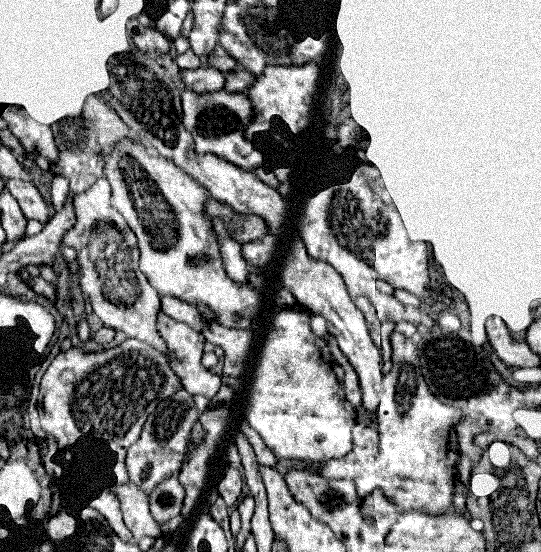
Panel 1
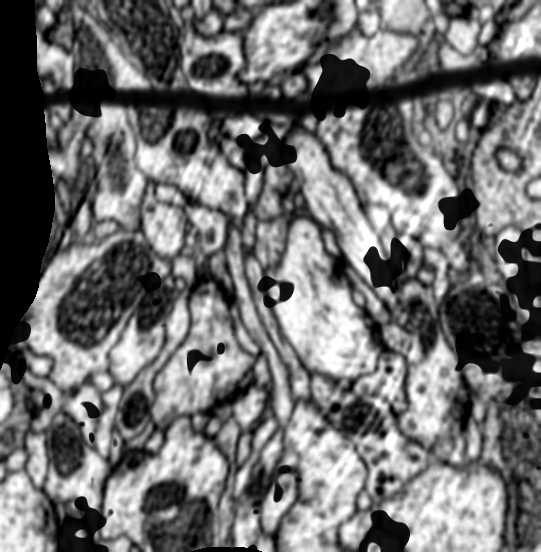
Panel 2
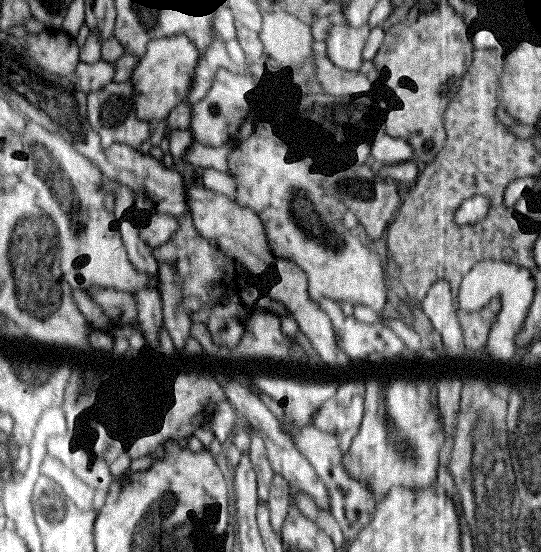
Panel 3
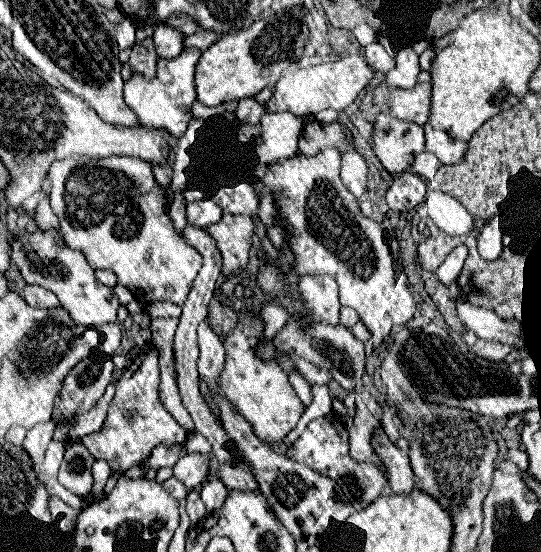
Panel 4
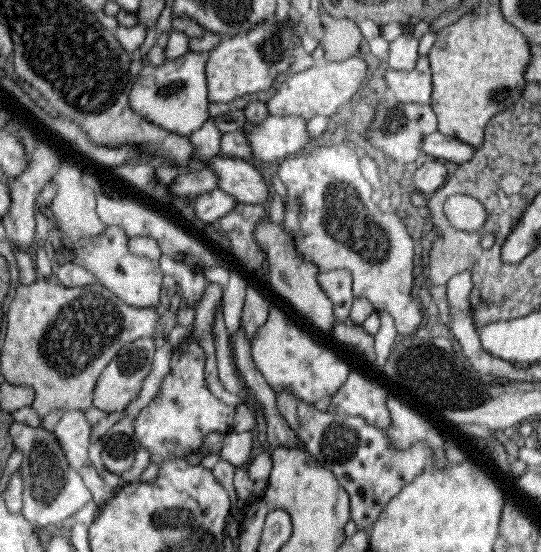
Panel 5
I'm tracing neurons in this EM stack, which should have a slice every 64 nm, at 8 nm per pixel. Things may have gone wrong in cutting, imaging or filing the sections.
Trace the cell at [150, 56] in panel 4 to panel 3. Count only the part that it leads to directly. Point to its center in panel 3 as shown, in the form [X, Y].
[100, 11]

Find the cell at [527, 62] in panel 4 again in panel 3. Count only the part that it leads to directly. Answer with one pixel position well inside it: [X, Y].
[424, 59]

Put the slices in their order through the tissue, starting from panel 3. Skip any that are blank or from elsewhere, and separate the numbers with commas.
3, 1, 2, 5, 4

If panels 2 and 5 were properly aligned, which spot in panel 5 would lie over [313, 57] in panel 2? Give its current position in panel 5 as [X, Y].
[262, 89]

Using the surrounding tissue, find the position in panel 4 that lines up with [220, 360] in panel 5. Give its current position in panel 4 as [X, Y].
[174, 380]

